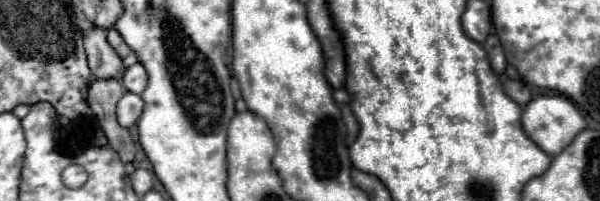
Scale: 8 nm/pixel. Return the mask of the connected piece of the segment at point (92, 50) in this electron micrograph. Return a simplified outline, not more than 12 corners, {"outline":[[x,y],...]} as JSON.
{"outline":[[103,28],[83,34],[95,78],[121,78],[121,58],[107,44]]}

